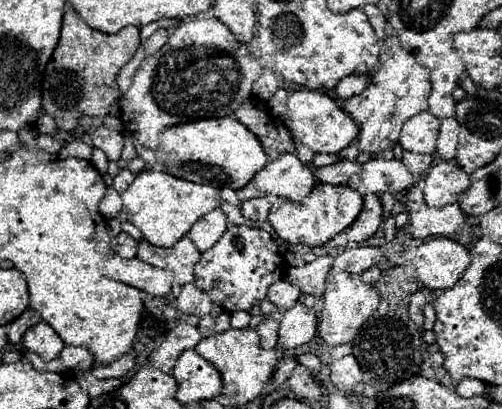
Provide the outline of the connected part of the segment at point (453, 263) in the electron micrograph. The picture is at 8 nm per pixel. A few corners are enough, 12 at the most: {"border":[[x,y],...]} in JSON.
{"border":[[448,237],[412,249],[416,277],[450,289],[470,265],[470,251]]}

